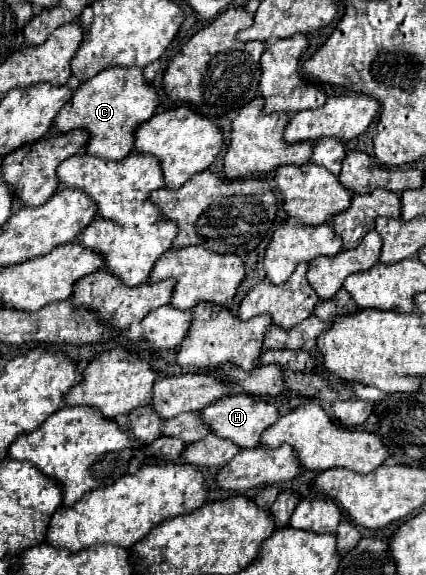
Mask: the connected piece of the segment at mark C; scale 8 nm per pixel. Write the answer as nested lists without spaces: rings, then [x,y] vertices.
[[[108,68],[90,82],[82,82],[72,100],[66,102],[62,112],[54,118],[54,128],[60,132],[86,128],[90,130],[90,140],[86,144],[88,154],[106,160],[122,160],[134,150],[136,128],[154,116],[158,104],[158,92],[144,78],[142,68]]]

